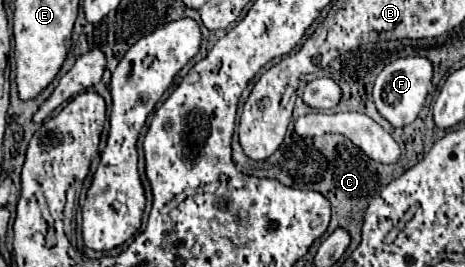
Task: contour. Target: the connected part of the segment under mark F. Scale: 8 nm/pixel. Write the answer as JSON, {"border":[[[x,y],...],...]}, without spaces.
{"border":[[[407,56],[407,58],[399,58],[399,60],[387,64],[383,68],[383,72],[377,76],[375,86],[373,86],[373,100],[375,100],[379,114],[393,128],[403,128],[403,126],[411,124],[427,100],[431,78],[433,78],[433,66],[427,58]]]}

